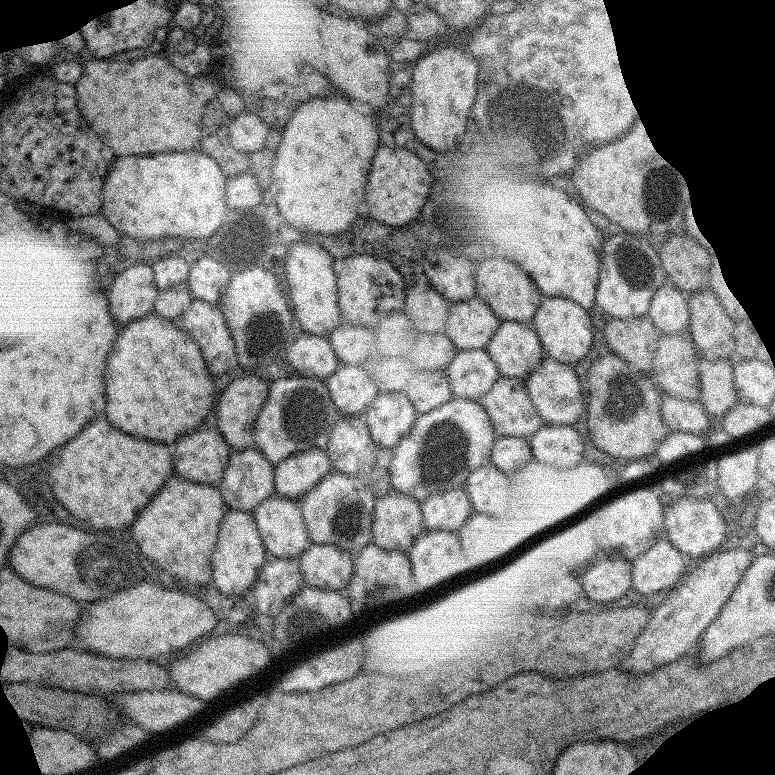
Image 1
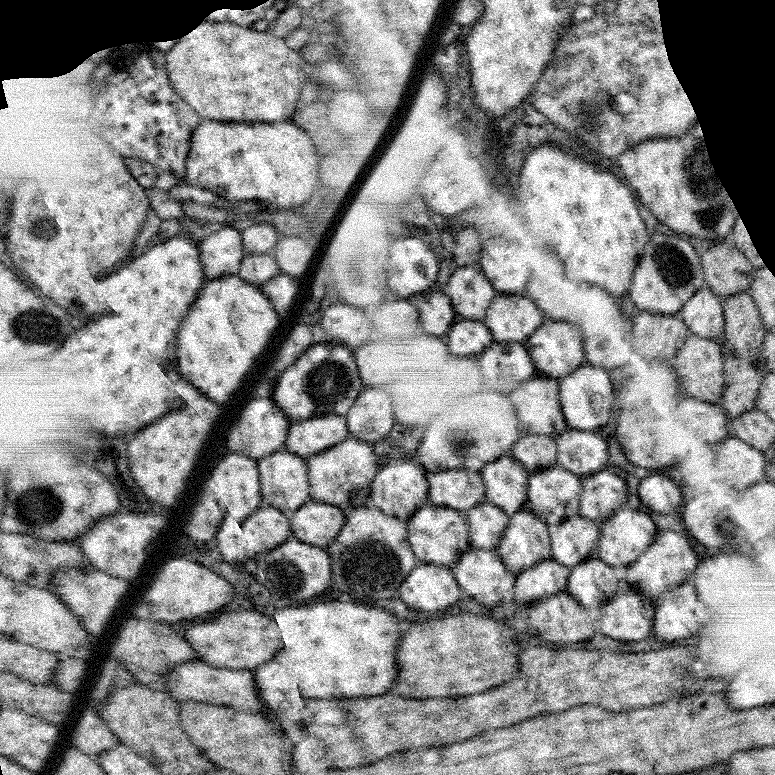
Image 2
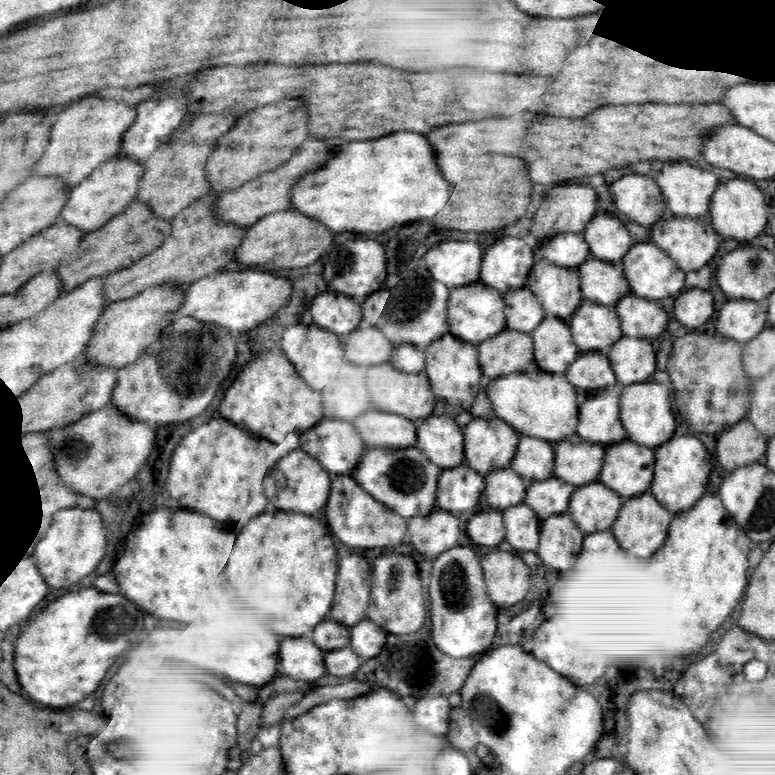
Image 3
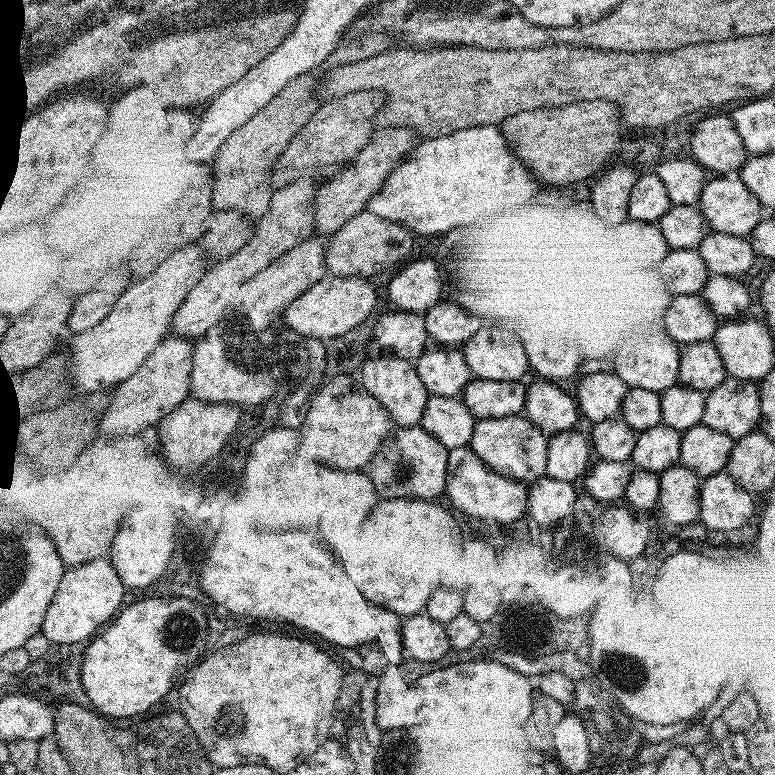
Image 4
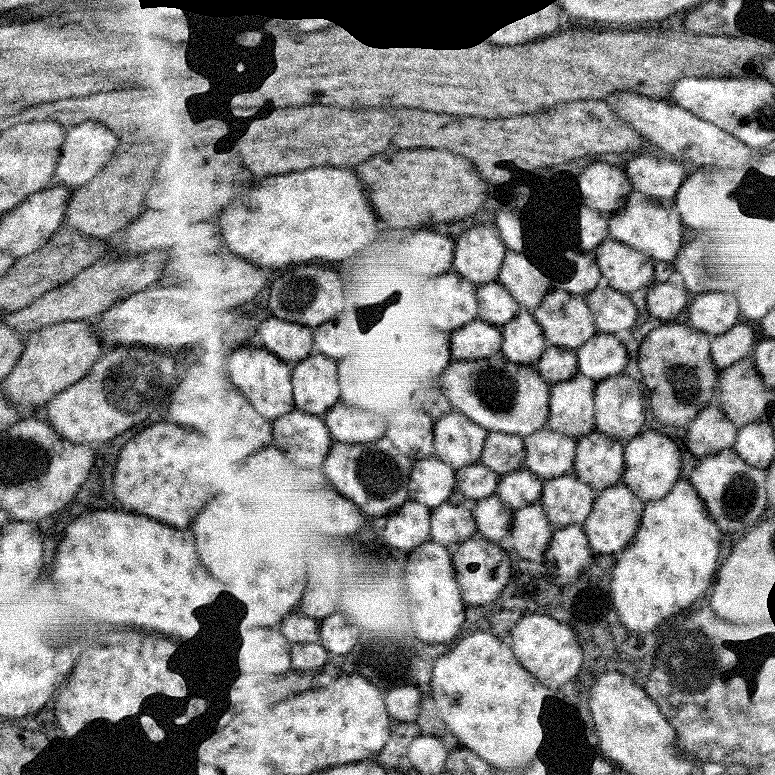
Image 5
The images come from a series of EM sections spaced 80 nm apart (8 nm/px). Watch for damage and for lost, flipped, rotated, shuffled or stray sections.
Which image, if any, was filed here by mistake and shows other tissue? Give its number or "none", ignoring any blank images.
none

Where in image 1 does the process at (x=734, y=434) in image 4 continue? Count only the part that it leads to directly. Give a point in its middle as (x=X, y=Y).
(x=515, y=350)

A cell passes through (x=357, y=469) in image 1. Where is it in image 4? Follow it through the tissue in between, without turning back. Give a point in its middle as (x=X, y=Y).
(x=546, y=407)

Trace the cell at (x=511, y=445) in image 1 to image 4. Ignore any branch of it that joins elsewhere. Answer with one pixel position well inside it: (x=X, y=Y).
(x=688, y=321)

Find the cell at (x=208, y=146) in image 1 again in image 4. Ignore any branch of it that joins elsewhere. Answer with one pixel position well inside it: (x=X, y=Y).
(x=538, y=731)

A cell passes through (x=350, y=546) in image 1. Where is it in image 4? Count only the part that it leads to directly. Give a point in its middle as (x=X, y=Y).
(x=495, y=353)

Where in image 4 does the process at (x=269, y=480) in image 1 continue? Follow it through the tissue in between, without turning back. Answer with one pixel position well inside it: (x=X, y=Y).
(x=447, y=419)

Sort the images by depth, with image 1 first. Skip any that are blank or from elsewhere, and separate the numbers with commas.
1, 5, 2, 3, 4

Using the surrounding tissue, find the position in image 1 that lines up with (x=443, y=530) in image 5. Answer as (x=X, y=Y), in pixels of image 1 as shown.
(x=346, y=335)

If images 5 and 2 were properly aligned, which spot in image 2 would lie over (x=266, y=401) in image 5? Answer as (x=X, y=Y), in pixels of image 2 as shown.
(x=226, y=478)

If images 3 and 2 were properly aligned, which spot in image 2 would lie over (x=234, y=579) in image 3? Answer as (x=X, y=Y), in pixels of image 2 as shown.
(x=183, y=342)

